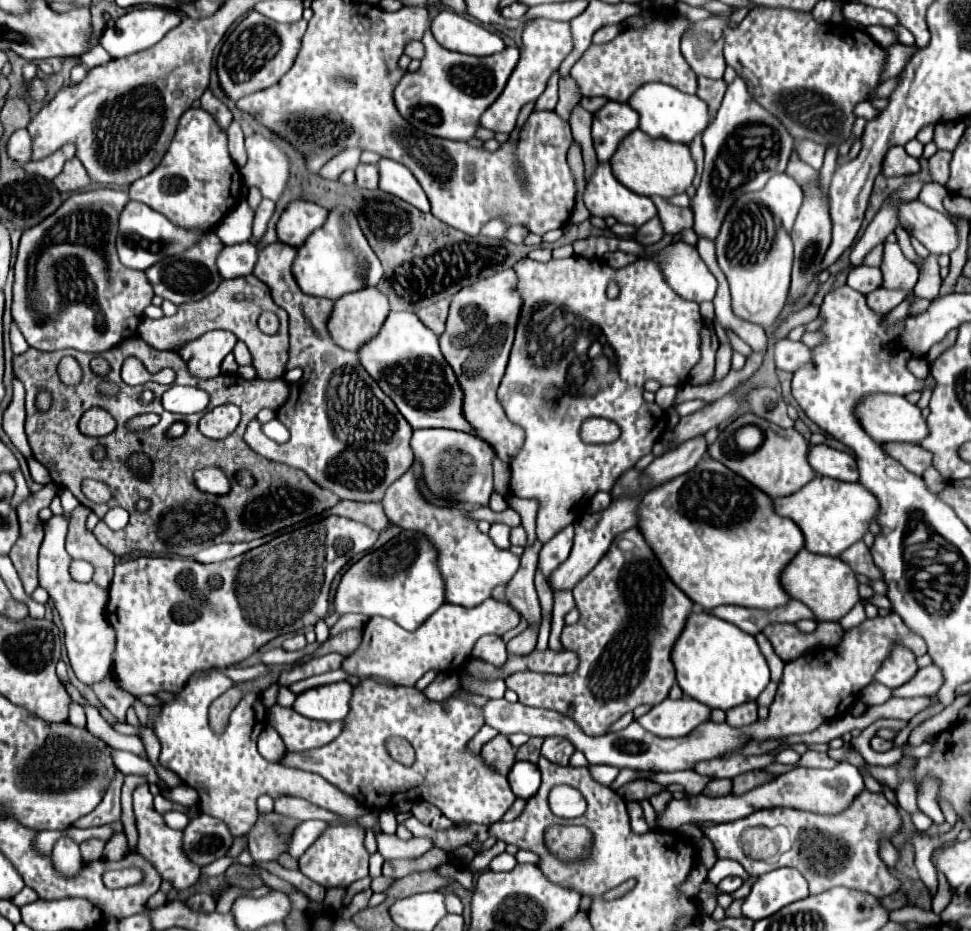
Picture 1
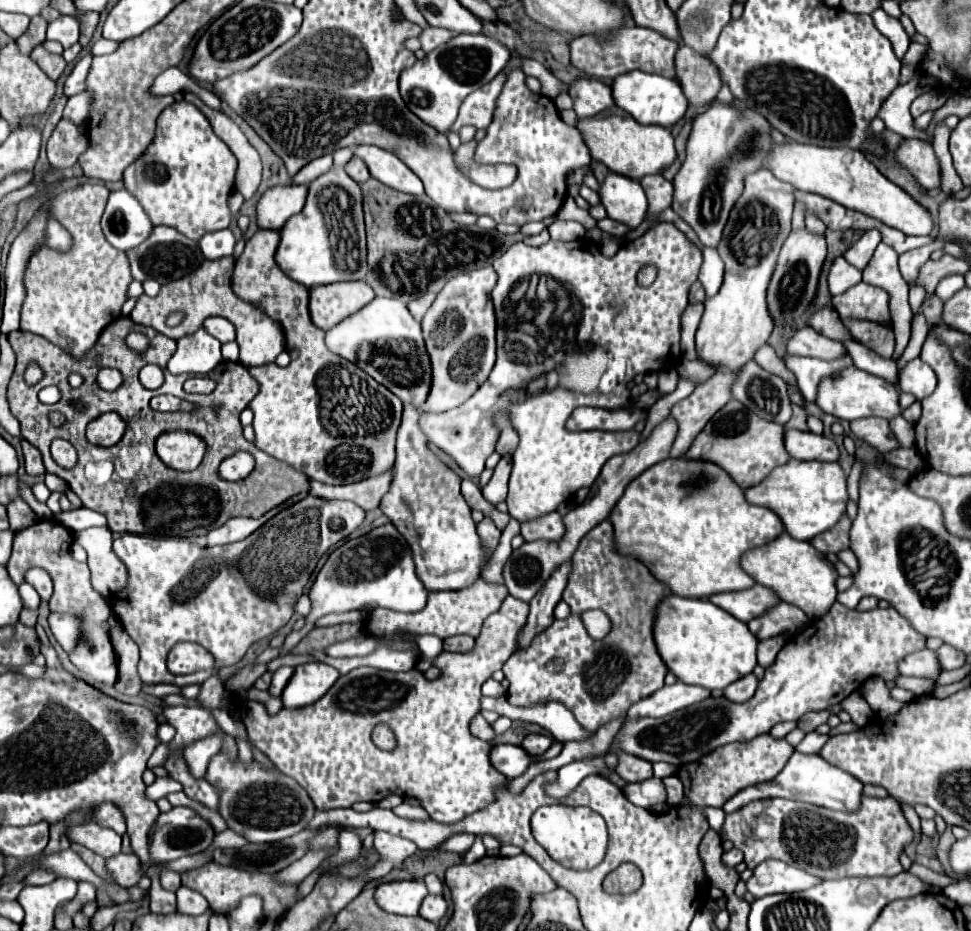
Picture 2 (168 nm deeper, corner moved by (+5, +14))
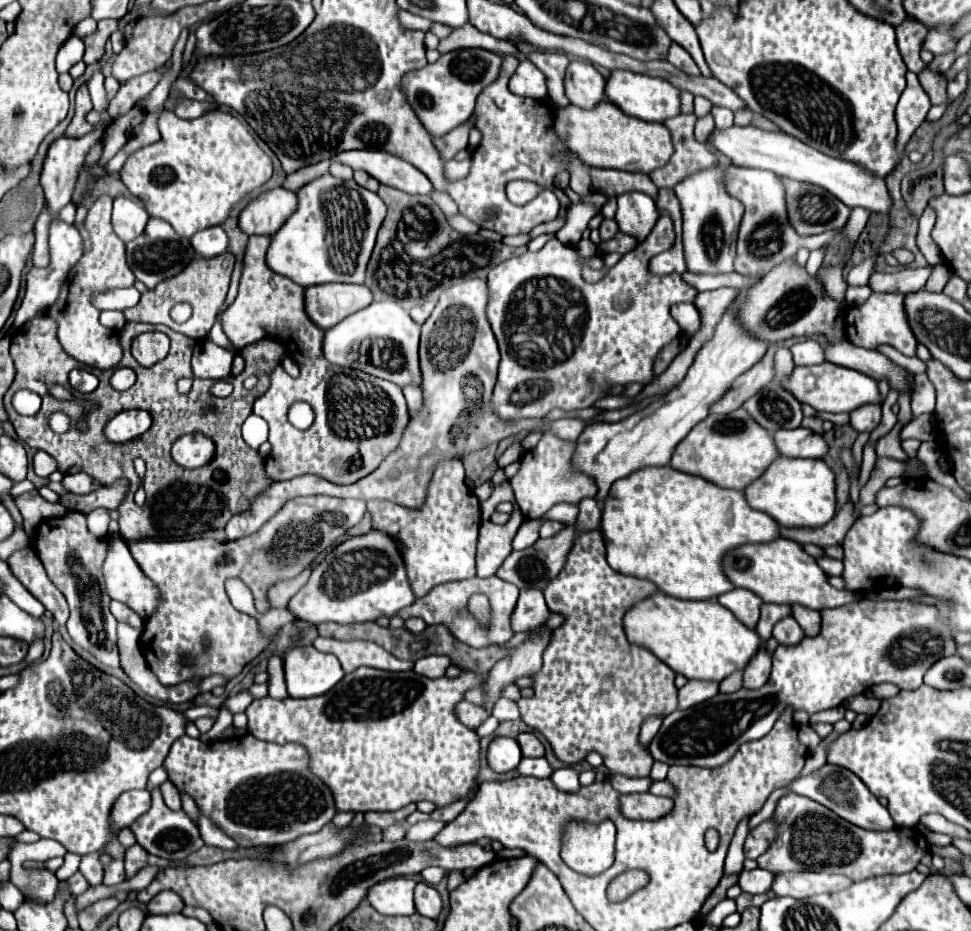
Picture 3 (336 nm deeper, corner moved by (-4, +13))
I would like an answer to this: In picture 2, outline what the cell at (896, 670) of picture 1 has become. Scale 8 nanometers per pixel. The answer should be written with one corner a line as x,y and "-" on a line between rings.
922,649
922,651
906,657
898,669
902,675
926,677
926,679
934,679
934,681
942,673
942,665
938,661
938,655
936,655
936,651
930,651
930,649

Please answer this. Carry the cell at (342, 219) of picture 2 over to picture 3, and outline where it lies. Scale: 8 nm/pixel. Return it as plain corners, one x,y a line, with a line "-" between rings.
331,174
309,182
297,196
299,208
279,228
279,234
271,236
267,266
305,288
327,282
363,282
377,230
387,212
383,200
375,192
357,186
357,182
339,180

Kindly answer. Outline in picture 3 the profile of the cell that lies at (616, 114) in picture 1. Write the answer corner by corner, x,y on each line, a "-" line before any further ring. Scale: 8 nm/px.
573,60
567,68
565,92
571,104
593,108
605,100
605,78
593,64

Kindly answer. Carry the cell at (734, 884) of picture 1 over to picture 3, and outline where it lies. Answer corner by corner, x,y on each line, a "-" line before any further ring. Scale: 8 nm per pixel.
767,820
763,824
759,824
755,830
749,832
747,840
745,840
745,858
759,858
767,848
769,848
769,840
775,836
775,826
773,820

